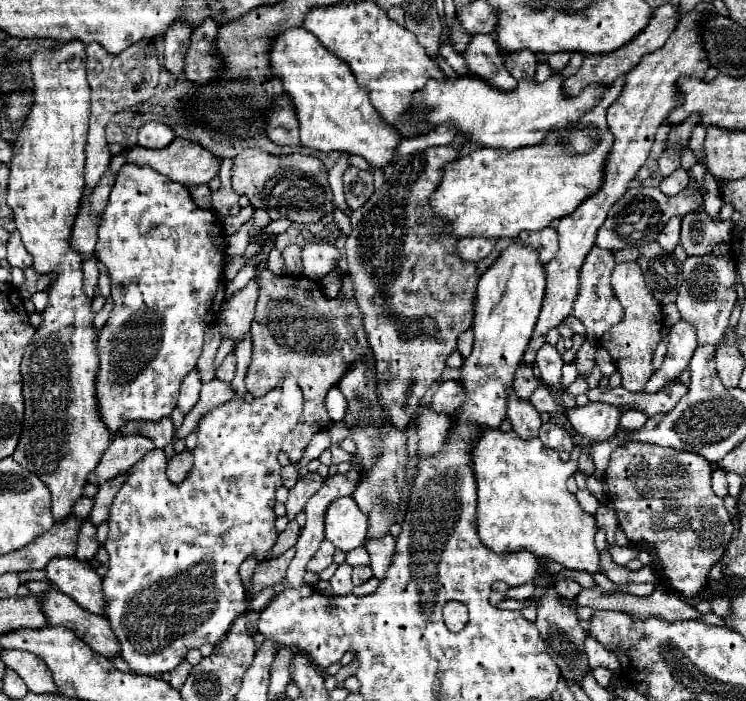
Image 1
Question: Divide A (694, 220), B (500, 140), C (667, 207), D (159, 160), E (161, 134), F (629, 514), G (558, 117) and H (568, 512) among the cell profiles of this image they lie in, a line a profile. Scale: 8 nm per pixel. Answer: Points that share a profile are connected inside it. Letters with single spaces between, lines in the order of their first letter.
A
B G
C
D
E
F
H

